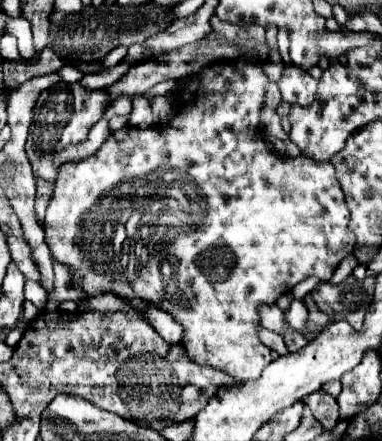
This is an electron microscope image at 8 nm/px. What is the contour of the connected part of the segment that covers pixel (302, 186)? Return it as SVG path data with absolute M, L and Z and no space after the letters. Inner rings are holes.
M241 60L241 62L221 62L205 68L201 72L201 82L203 82L203 98L197 98L195 108L181 108L181 112L169 122L169 124L153 125L147 130L135 130L135 128L121 128L117 132L111 132L107 140L101 144L101 148L79 162L67 162L61 166L57 184L55 184L55 194L53 200L47 208L45 216L45 234L47 234L47 246L53 254L55 260L63 262L65 266L71 268L71 272L77 278L77 284L93 294L99 296L99 292L113 292L117 296L127 296L127 298L145 298L153 302L157 308L169 312L177 322L183 324L185 336L183 336L183 346L187 348L189 358L199 364L199 366L211 366L215 370L221 370L239 382L259 378L263 368L271 362L271 350L261 344L257 336L257 326L259 326L259 316L257 316L257 306L259 304L273 304L277 298L285 292L291 292L295 284L309 276L317 276L321 282L329 282L337 264L355 250L355 240L353 232L349 230L349 210L345 204L343 190L335 178L335 168L331 162L315 162L313 158L307 158L305 154L299 154L295 158L281 158L273 150L269 150L267 142L261 138L261 134L255 134L253 130L259 130L259 110L265 102L265 82L267 76L261 70L261 64L255 60ZM95 206L95 222L91 222L91 230L107 230L111 236L111 242L115 242L115 258L107 254L107 270L99 270L99 278L95 278L95 270L91 270L91 262L83 262L83 254L79 254L79 234L83 234L83 214ZM127 258L127 266L131 270L123 270L119 262Z

